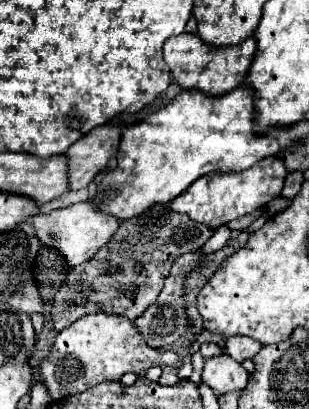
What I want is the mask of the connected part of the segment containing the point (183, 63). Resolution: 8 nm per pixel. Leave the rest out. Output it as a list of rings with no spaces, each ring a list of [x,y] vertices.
[[[182,32],[164,42],[164,60],[174,80],[180,84],[180,88],[196,88],[210,96],[222,96],[240,86],[248,78],[254,54],[256,54],[254,36],[246,38],[238,46],[210,46],[198,34],[190,32]]]

